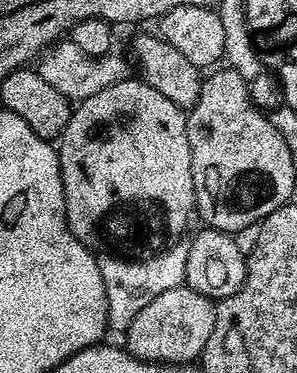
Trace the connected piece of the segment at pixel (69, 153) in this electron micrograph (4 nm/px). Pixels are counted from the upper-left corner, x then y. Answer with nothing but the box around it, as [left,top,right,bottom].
[57,80,196,238]

